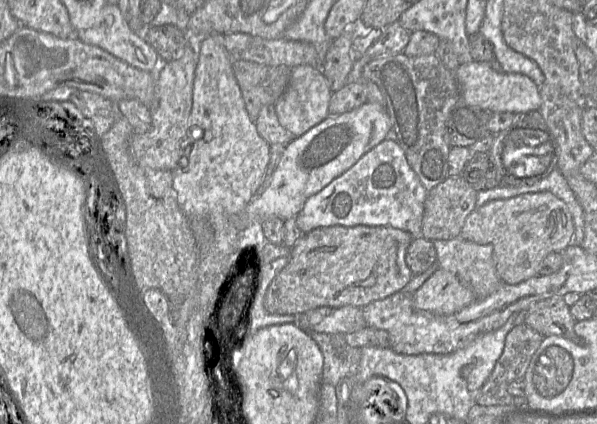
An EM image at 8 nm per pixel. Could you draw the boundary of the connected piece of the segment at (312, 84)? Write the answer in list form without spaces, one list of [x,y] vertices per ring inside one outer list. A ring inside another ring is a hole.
[[[312,65],[291,68],[288,86],[274,104],[279,123],[294,137],[302,136],[329,117],[328,108],[332,93],[320,68]]]

